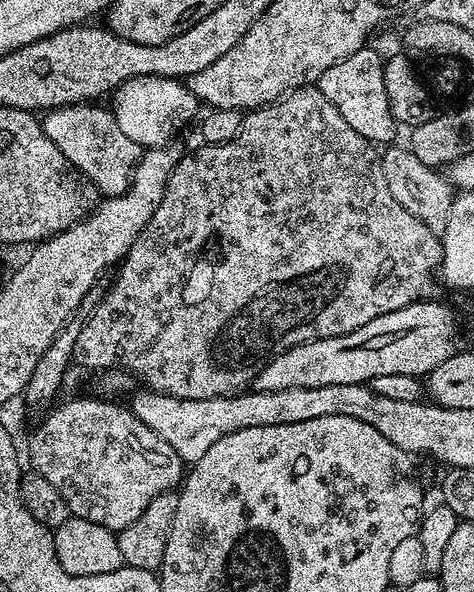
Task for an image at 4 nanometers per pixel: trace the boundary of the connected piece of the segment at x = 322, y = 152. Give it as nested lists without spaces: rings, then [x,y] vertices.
[[[318,87],[293,89],[291,93],[281,97],[279,101],[273,101],[271,105],[262,105],[259,109],[251,110],[245,116],[242,127],[233,141],[227,141],[221,145],[201,144],[199,148],[194,150],[193,153],[185,152],[181,156],[180,162],[176,164],[170,179],[166,183],[166,195],[162,195],[162,203],[158,203],[158,211],[154,211],[150,223],[146,223],[146,227],[132,244],[131,251],[125,255],[122,264],[119,266],[120,278],[113,283],[112,290],[109,293],[107,291],[103,294],[100,305],[93,309],[87,320],[83,322],[83,329],[77,341],[74,358],[77,366],[79,364],[85,365],[88,369],[100,369],[99,371],[122,369],[125,373],[131,373],[133,378],[140,380],[141,377],[148,384],[145,386],[151,392],[164,393],[168,397],[177,397],[178,399],[232,397],[235,393],[245,392],[255,382],[256,376],[262,371],[262,367],[266,367],[268,360],[271,357],[278,356],[283,349],[298,347],[307,341],[317,341],[327,337],[346,335],[350,331],[358,331],[358,327],[366,327],[366,323],[370,323],[370,319],[378,319],[378,315],[390,315],[390,311],[398,311],[415,301],[432,299],[437,296],[436,281],[438,285],[438,270],[444,254],[441,238],[434,231],[430,231],[430,227],[426,227],[426,223],[422,223],[422,219],[414,219],[414,215],[410,215],[410,211],[406,211],[406,207],[402,207],[402,203],[398,203],[398,199],[394,199],[394,195],[390,195],[390,187],[386,184],[386,175],[382,175],[382,163],[377,146],[362,135],[358,135],[358,131],[354,131],[354,127],[350,127],[350,123],[346,123],[346,119],[342,119],[342,115],[338,115],[334,103],[330,103],[330,99],[326,99],[326,95],[322,95],[322,91]]]

